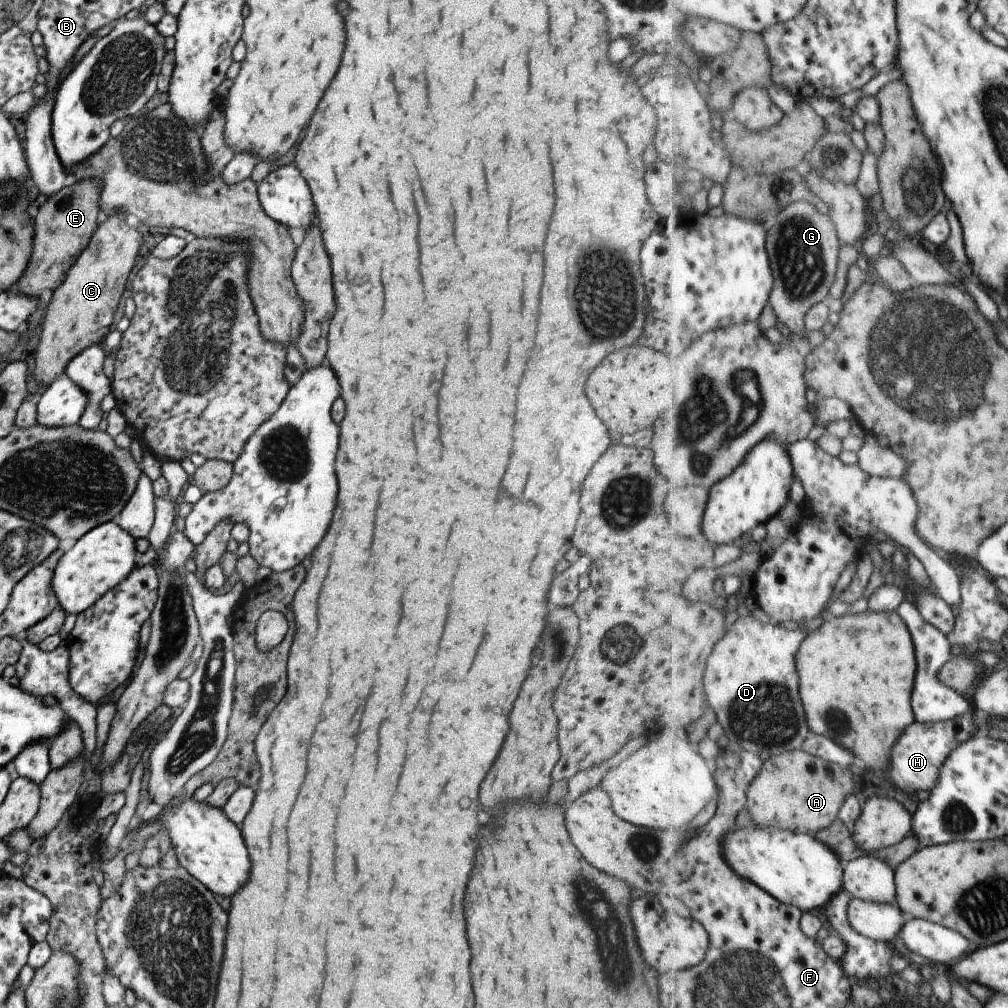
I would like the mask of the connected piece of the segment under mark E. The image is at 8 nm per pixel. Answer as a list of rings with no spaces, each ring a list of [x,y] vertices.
[[[80,180],[72,185],[62,188],[58,194],[54,194],[46,200],[39,201],[39,210],[36,214],[33,227],[32,255],[26,270],[16,284],[16,292],[24,296],[40,296],[44,290],[56,290],[68,273],[68,270],[76,263],[80,254],[87,248],[92,234],[98,225],[98,214],[100,214],[100,192],[102,184],[98,180]]]

